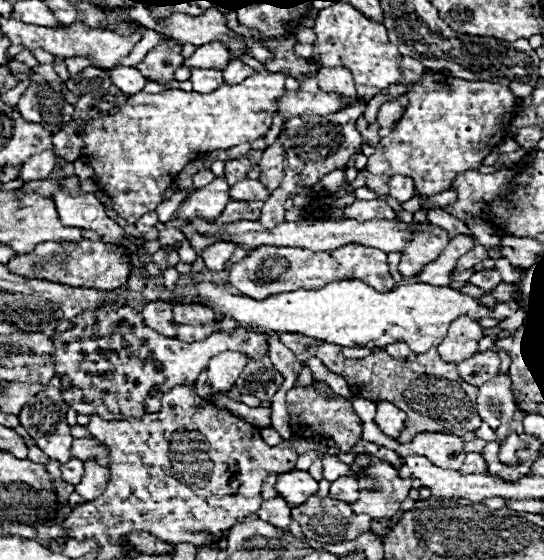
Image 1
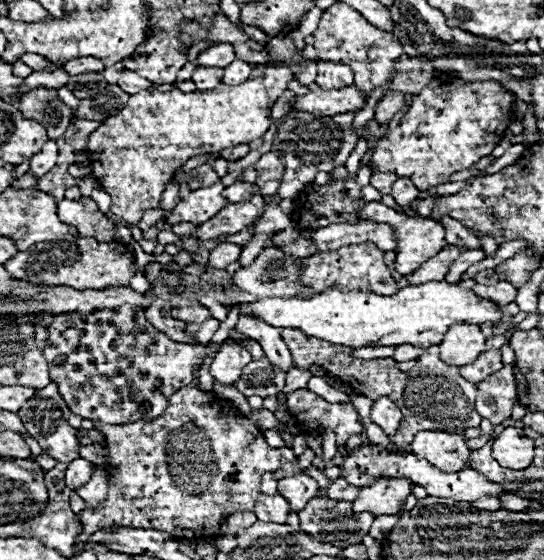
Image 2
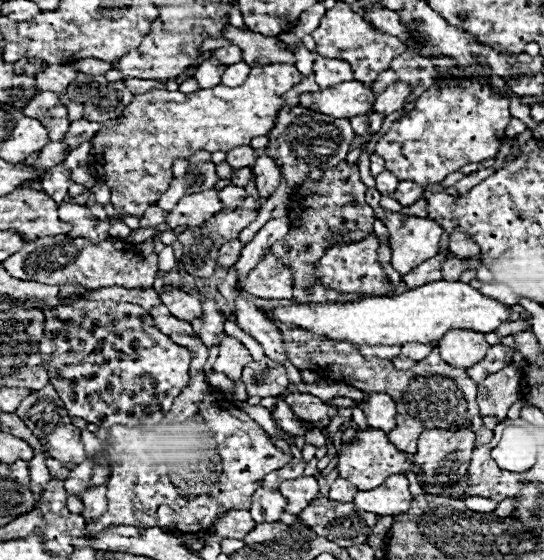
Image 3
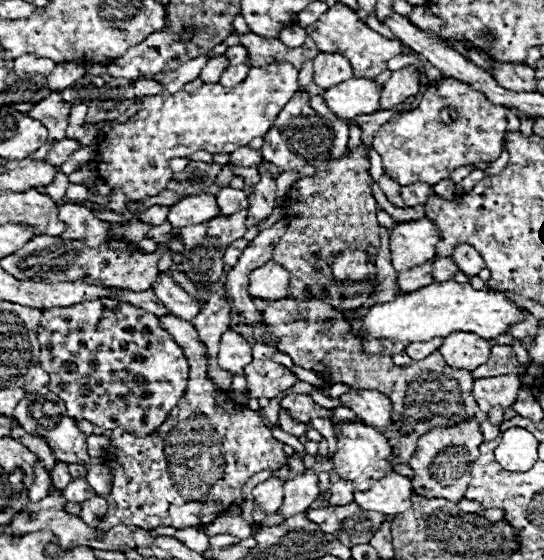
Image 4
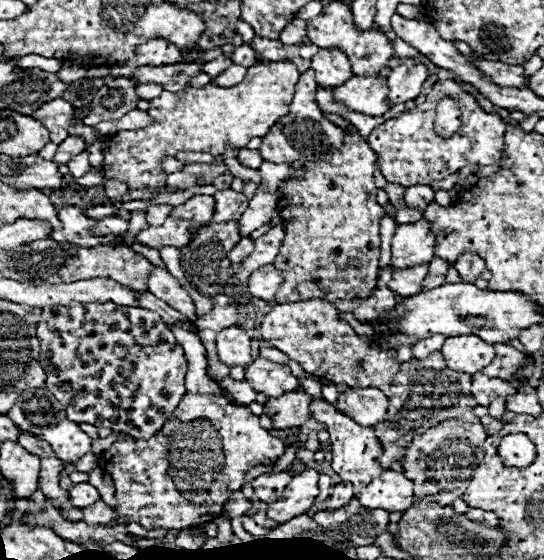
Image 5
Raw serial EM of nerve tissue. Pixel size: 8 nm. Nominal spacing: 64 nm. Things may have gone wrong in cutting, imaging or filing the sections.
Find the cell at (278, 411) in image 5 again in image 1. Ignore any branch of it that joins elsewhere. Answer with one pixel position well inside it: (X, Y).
(314, 417)

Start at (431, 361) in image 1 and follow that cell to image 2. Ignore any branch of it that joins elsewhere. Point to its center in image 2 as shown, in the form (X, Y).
(433, 397)

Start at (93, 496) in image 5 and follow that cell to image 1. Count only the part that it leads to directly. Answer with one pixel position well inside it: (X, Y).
(72, 472)

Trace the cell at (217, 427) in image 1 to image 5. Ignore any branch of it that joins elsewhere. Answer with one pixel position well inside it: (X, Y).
(181, 478)

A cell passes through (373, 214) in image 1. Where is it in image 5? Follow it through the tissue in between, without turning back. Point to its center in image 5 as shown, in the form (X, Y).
(413, 244)

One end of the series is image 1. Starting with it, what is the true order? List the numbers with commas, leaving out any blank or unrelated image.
1, 2, 3, 4, 5

